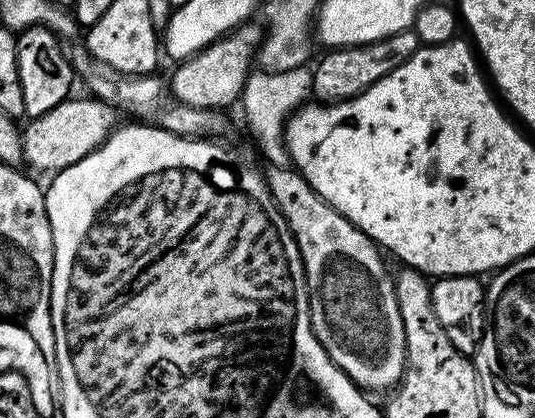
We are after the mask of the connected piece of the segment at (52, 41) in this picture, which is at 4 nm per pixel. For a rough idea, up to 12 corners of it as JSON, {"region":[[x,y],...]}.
{"region":[[47,27],[16,35],[26,115],[56,109],[76,83],[63,40]]}

